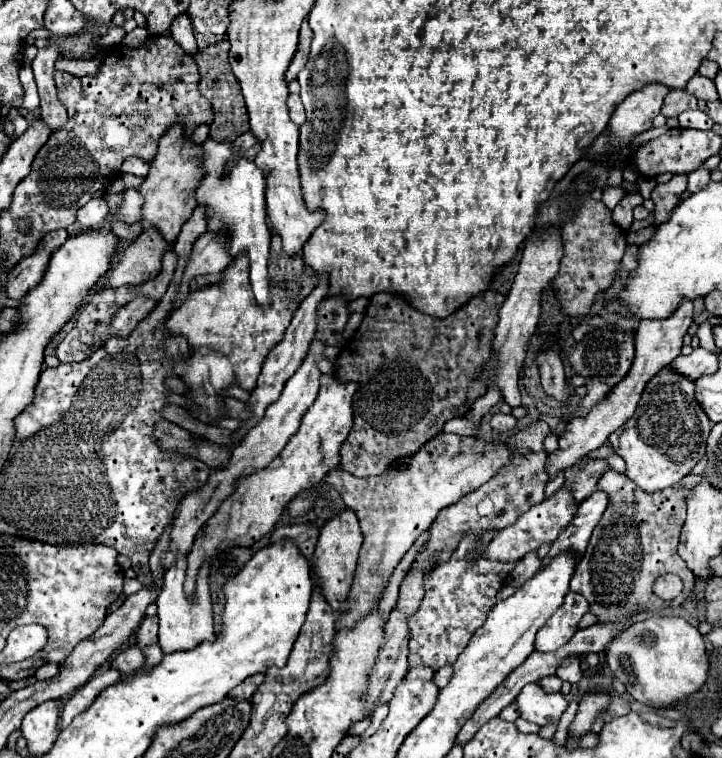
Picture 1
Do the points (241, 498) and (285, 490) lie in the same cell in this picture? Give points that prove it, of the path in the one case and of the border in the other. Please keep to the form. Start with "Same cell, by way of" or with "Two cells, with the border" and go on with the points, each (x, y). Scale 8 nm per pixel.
Same cell, by way of (263, 484)

